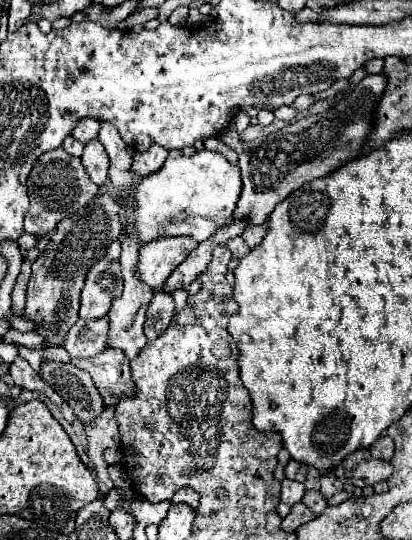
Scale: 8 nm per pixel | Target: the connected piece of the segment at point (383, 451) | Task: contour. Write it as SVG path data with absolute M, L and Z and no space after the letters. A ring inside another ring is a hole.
M382 435L376 443L370 445L370 453L376 457L376 459L382 459L382 461L390 461L392 455L394 455L394 443L388 435Z

